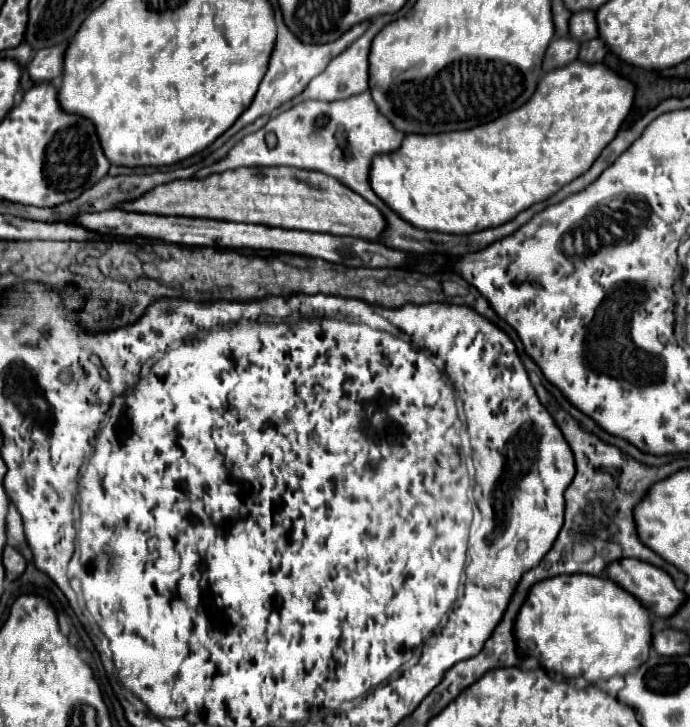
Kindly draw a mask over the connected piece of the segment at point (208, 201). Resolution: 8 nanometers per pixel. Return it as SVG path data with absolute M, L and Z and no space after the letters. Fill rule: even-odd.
M252 167L252 169L234 169L224 171L218 175L210 175L206 179L186 179L186 181L172 181L168 185L160 185L140 197L140 201L132 201L126 205L126 211L136 213L156 213L156 215L182 215L182 217L208 217L216 221L234 221L234 223L262 223L268 227L282 227L282 229L300 229L300 231L318 231L330 235L350 235L360 239L378 239L384 231L384 217L380 211L364 201L352 189L346 189L334 177L328 177L318 171L304 171L296 167Z

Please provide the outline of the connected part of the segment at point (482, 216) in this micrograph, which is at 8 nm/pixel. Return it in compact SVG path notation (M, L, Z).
M592 39L580 45L578 59L564 69L546 73L534 95L520 109L498 117L468 131L452 131L440 135L406 135L400 149L376 155L370 165L372 191L404 221L416 229L434 233L468 235L512 221L518 213L534 203L546 201L564 185L586 173L600 151L616 137L622 121L626 119L632 101L634 85L602 65L606 55L604 43Z

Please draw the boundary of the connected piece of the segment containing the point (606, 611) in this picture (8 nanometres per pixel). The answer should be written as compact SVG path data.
M558 575L530 589L514 623L514 641L524 655L538 659L546 671L556 671L568 679L584 677L588 683L607 681L604 690L616 696L625 680L614 675L626 675L648 659L650 627L644 605L610 579Z

